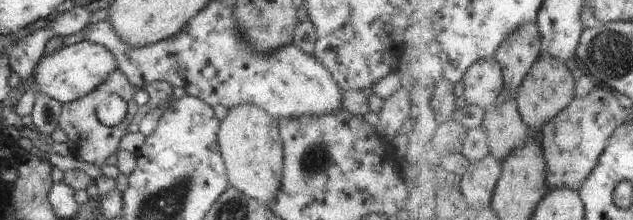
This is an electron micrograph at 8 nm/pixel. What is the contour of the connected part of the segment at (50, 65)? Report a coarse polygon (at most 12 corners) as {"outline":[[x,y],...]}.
{"outline":[[84,40],[42,55],[33,84],[64,105],[119,67]]}

